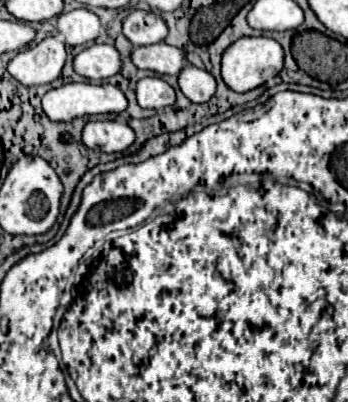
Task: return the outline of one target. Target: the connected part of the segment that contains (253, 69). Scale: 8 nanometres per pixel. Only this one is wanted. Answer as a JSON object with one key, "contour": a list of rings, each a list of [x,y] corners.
{"contour":[[[265,36],[239,38],[225,50],[223,60],[221,60],[221,74],[223,74],[225,84],[231,90],[243,94],[243,92],[249,92],[267,84],[269,78],[277,76],[283,70],[283,62],[285,62],[285,52],[281,44],[275,42],[273,38],[265,38]]]}

